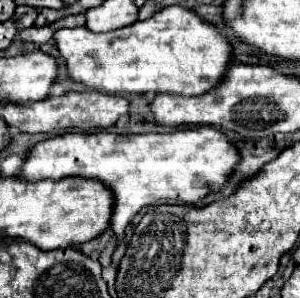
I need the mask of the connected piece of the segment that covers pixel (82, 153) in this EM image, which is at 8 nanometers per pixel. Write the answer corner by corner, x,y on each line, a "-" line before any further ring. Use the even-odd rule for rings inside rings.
194,127
194,129
178,129
172,133
146,133
146,135
116,135
116,133
66,133
58,137
50,137
46,141
36,143
28,153
20,167
18,177
24,181
42,181
52,179
60,181
64,177
82,177
82,179
94,179
106,185
112,191
114,205
112,205
112,219
110,227
114,229
119,242
112,256
112,265
117,268
124,256
128,243
125,240
126,225
132,221
132,217
144,207
152,205
160,199
178,199
184,203
198,203
200,197
208,193
208,189
220,189
226,181
226,177
232,173
234,163
238,161
236,147
232,141
212,127

